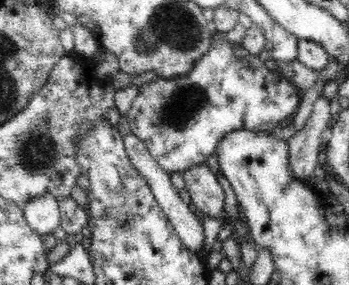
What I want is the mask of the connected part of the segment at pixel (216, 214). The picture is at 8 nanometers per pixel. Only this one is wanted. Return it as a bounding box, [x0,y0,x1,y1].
[183,165,226,219]

